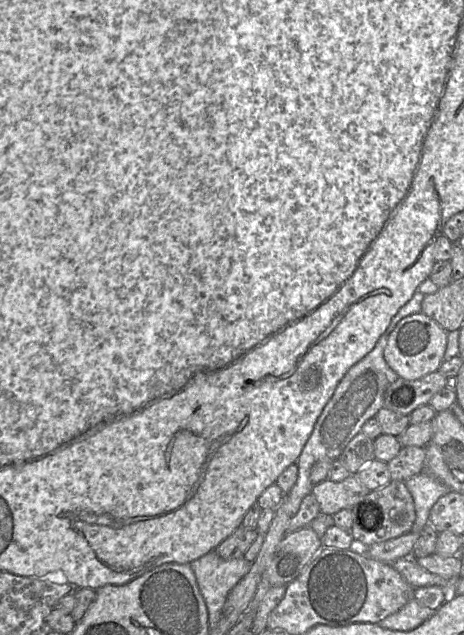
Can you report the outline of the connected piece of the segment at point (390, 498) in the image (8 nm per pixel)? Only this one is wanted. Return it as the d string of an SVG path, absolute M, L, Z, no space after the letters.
M391 480L382 488L370 491L351 509L351 512L353 524L350 533L354 544L367 547L410 532L416 519L411 493L404 482L395 480Z

